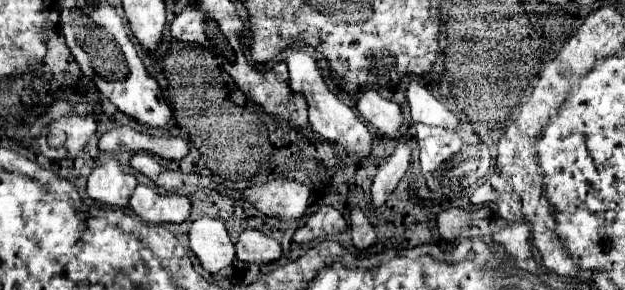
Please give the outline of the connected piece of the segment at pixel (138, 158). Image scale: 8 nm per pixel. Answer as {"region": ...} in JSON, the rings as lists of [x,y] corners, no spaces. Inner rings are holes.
{"region":[[[135,153],[129,161],[129,165],[137,171],[137,173],[143,173],[145,177],[149,177],[149,171],[157,171],[157,175],[161,175],[161,167],[157,167],[157,159],[153,155],[147,155],[147,153]]]}

